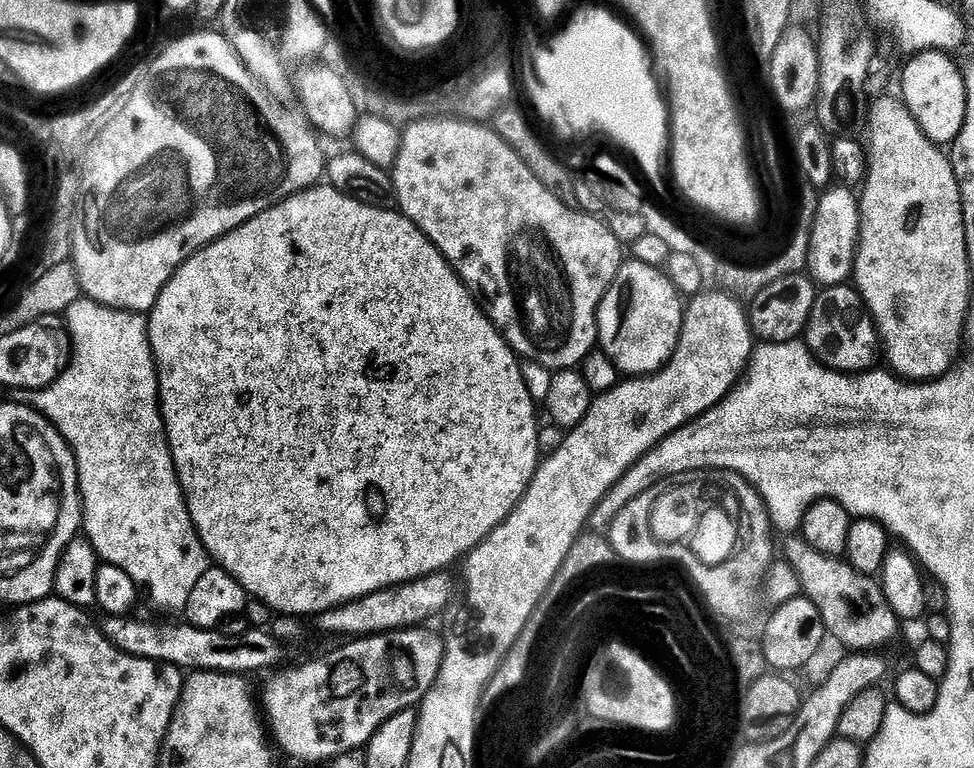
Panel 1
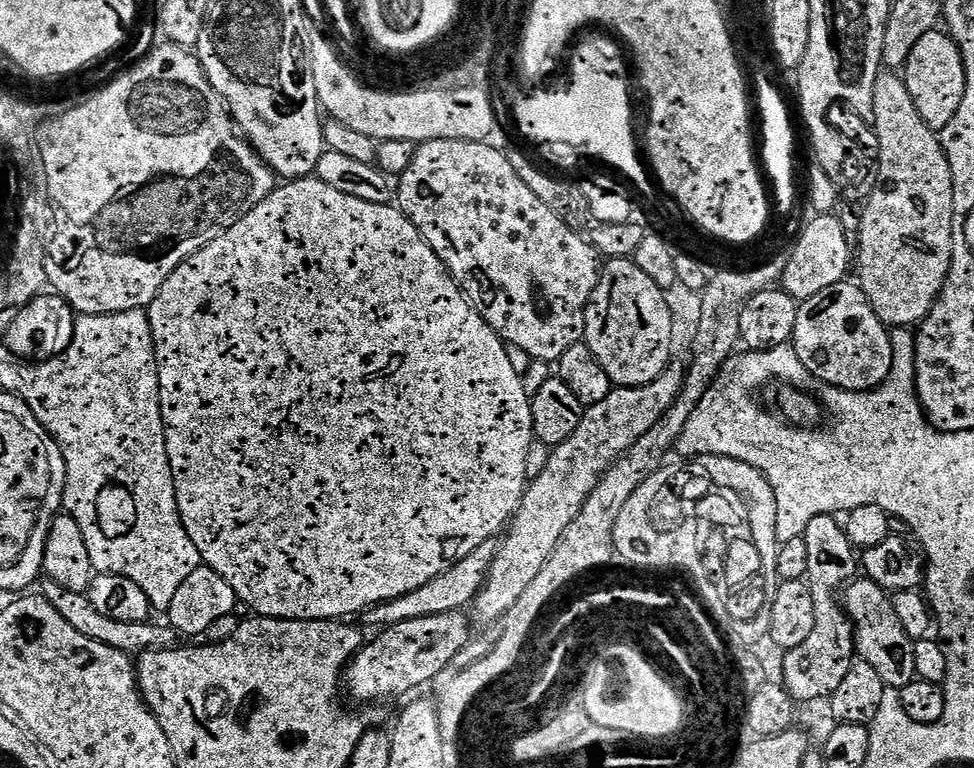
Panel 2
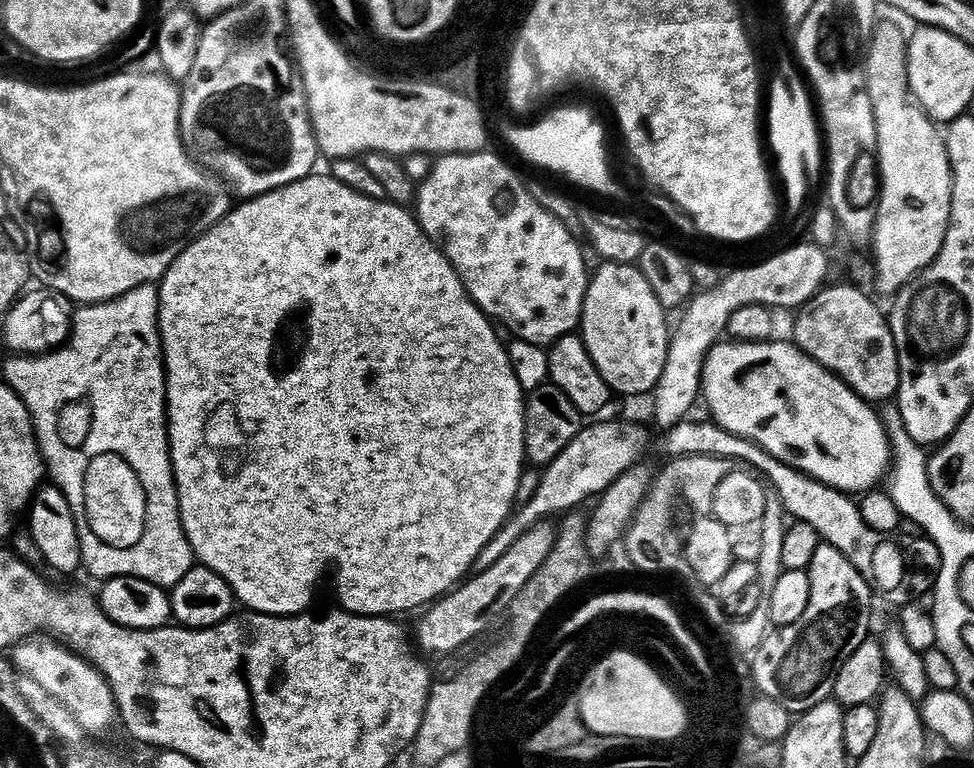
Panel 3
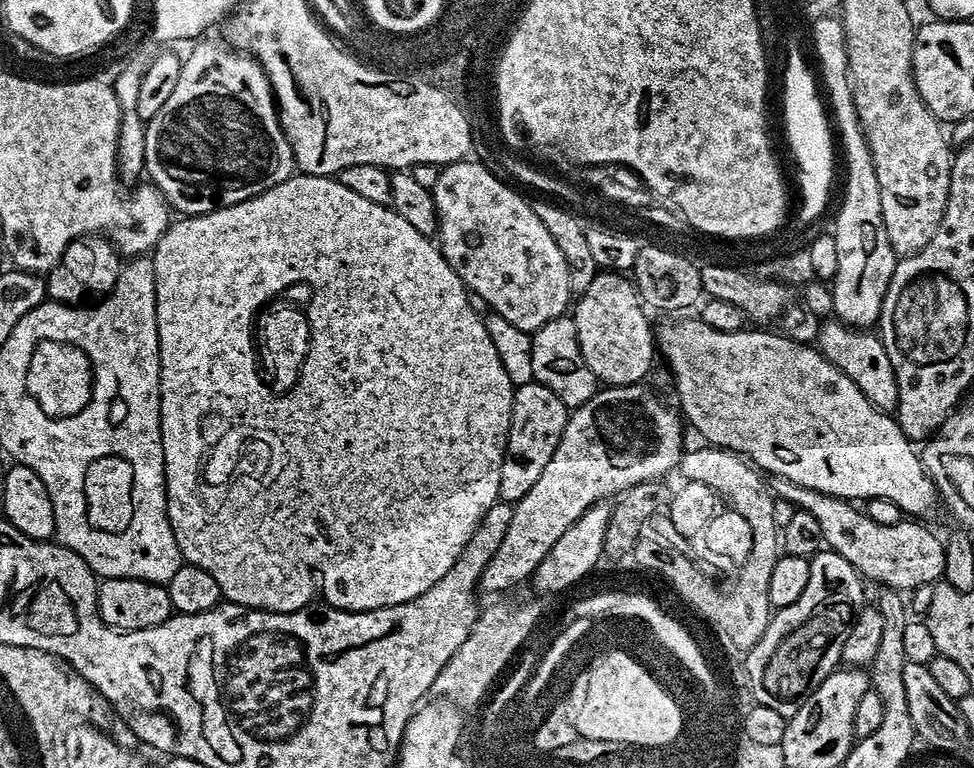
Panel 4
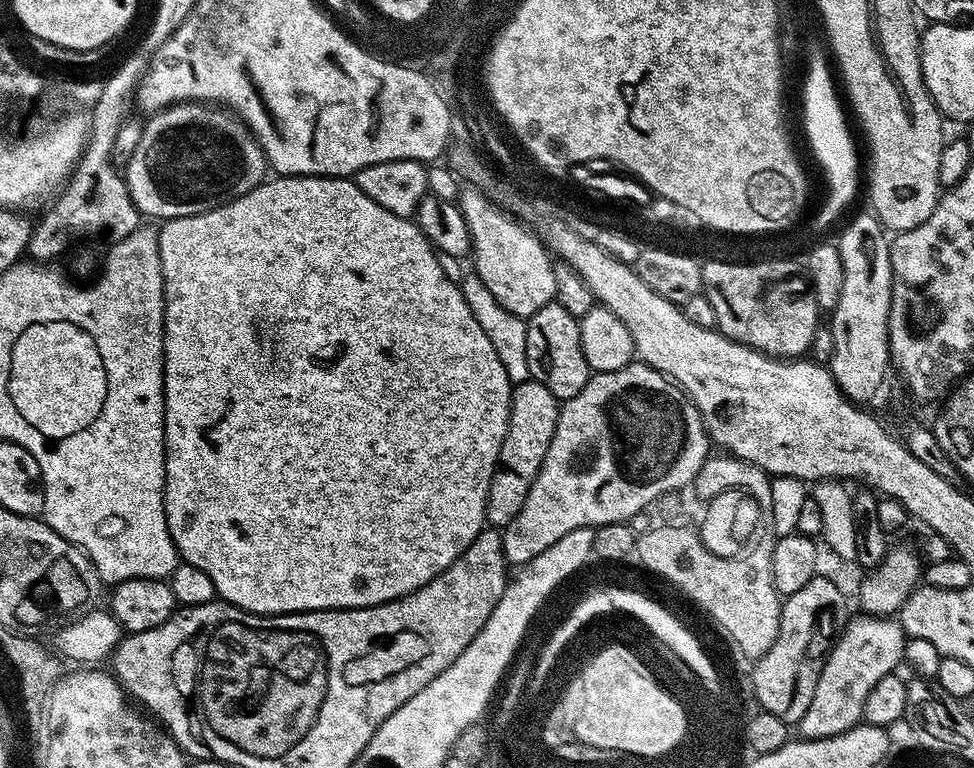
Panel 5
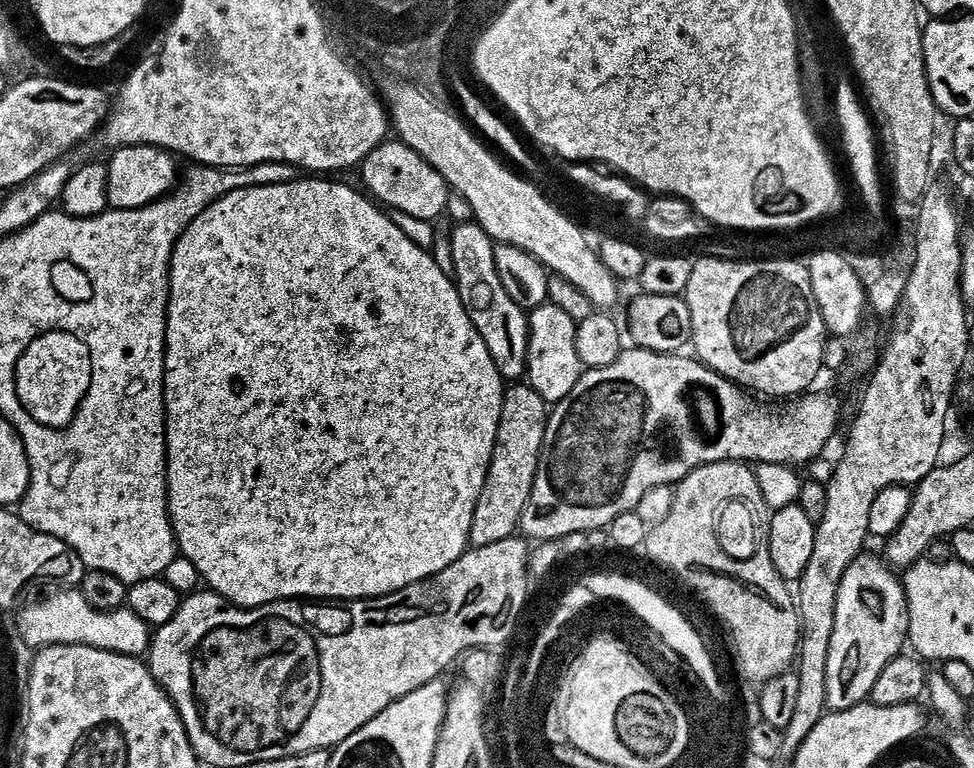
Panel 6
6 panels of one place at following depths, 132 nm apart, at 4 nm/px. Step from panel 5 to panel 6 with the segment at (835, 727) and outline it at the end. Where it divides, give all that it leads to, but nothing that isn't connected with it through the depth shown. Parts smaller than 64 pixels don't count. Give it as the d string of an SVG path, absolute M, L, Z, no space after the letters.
M868 554L859 555L846 569L837 588L833 637L826 662L825 702L833 712L865 703L871 697L874 682L882 678L882 670L909 643L907 594L901 577L881 557L880 560Z

